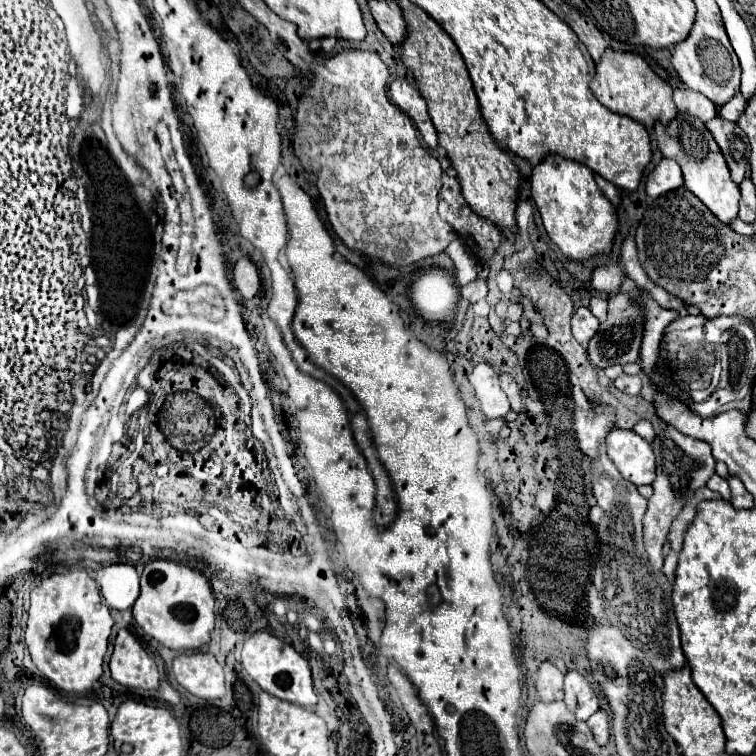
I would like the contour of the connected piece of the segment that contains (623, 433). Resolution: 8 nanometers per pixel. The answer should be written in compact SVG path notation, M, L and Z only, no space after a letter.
M613 427L607 435L607 455L627 481L635 485L653 483L655 479L653 449L635 431Z

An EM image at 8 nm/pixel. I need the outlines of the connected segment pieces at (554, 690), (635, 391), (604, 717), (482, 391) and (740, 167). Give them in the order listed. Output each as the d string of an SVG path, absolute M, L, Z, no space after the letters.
M543 661L539 665L539 675L537 675L537 693L541 701L551 703L551 701L561 701L563 699L563 677L561 671L551 663Z
M621 375L615 381L615 387L627 395L639 395L641 393L641 377L639 375Z
M599 709L599 711L587 721L587 725L589 725L589 729L593 731L597 743L599 743L599 745L605 745L607 739L609 739L609 715L607 715L607 711Z
M479 363L469 375L469 381L475 389L475 397L481 403L481 411L487 419L501 419L509 413L509 401L499 385L497 371L487 365Z
M717 115L715 119L705 123L707 129L711 131L713 139L721 147L721 153L725 155L725 161L731 169L731 177L735 183L741 183L747 171L747 159L749 159L749 139L741 131L737 123L731 123Z

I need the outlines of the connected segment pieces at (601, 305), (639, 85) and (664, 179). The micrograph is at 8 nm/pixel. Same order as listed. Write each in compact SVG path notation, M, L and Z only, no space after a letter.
M591 297L591 313L599 320L600 323L607 319L608 302L599 297Z
M611 47L605 49L601 63L597 65L597 75L591 81L591 91L599 103L603 103L609 111L631 117L633 121L641 123L647 131L653 129L655 123L667 123L675 119L677 109L671 99L673 89L667 81L657 77L649 63L637 53L621 53Z
M663 159L647 177L645 181L645 191L647 195L663 195L667 191L673 191L683 185L681 169L675 161Z

